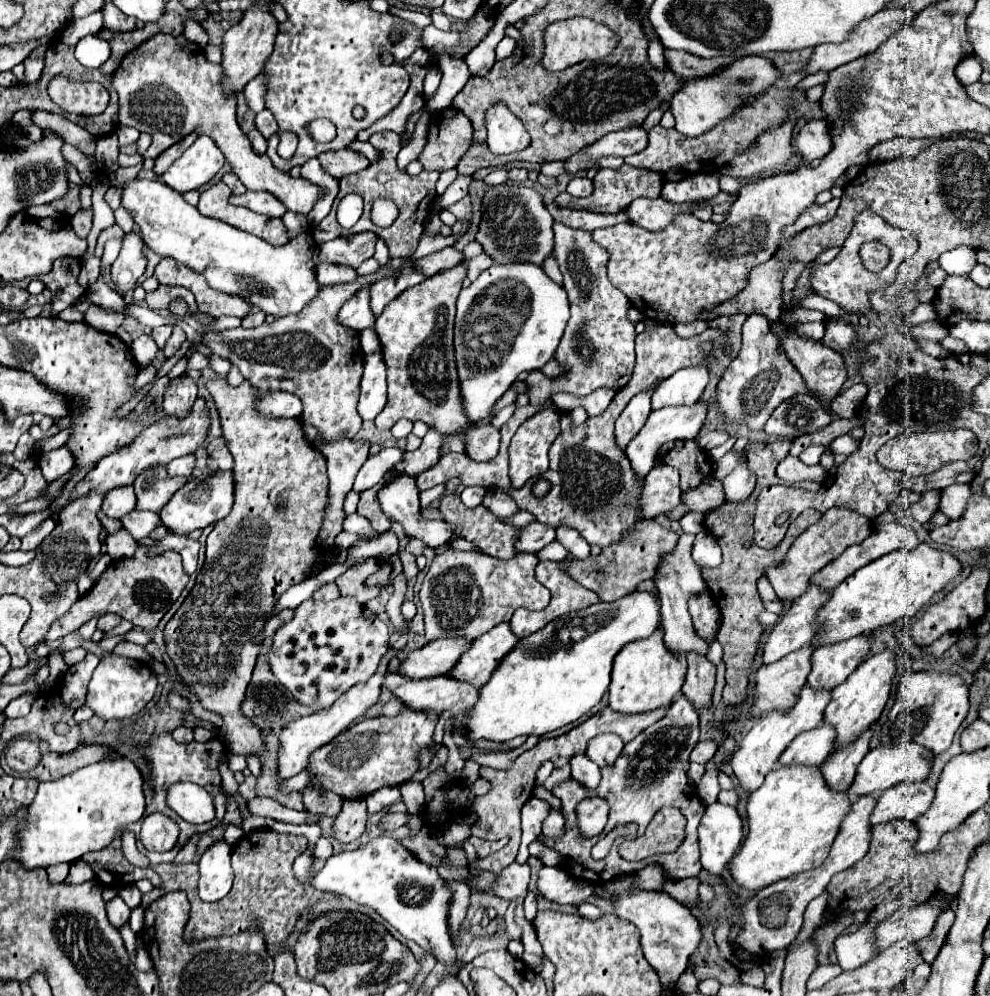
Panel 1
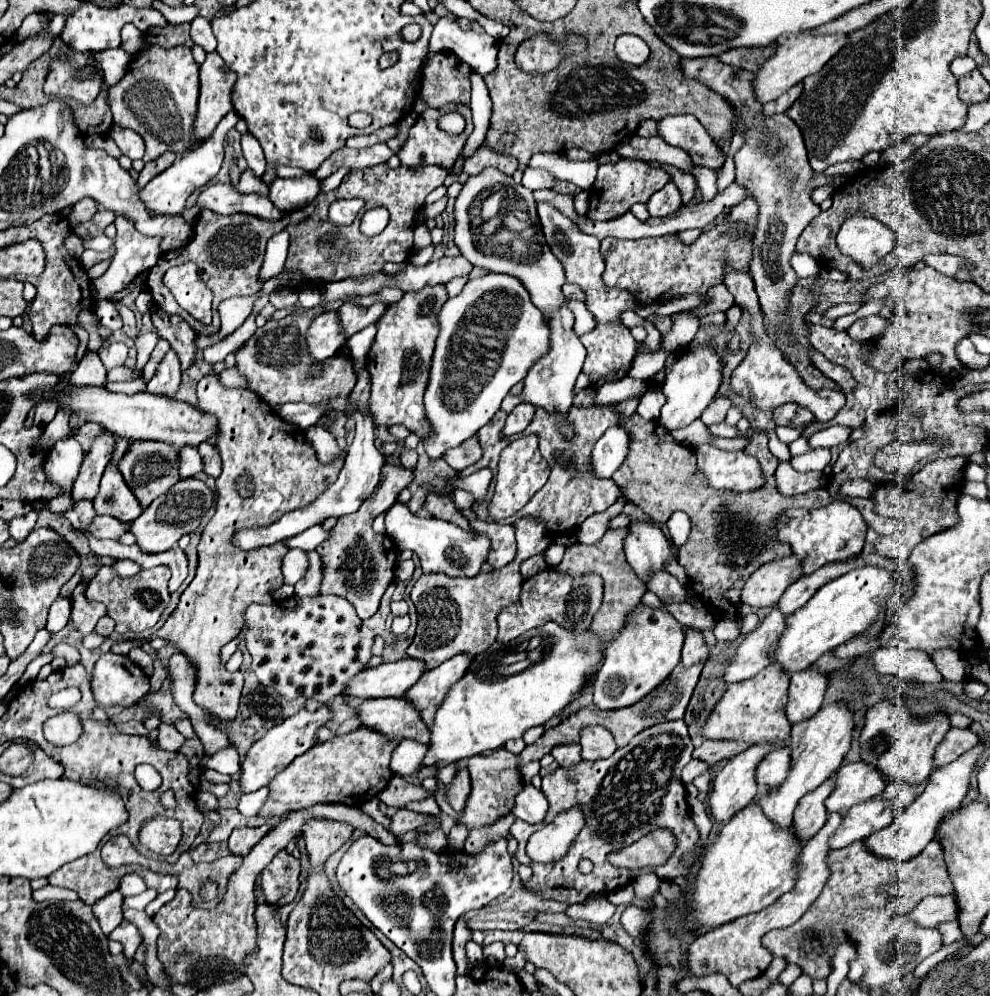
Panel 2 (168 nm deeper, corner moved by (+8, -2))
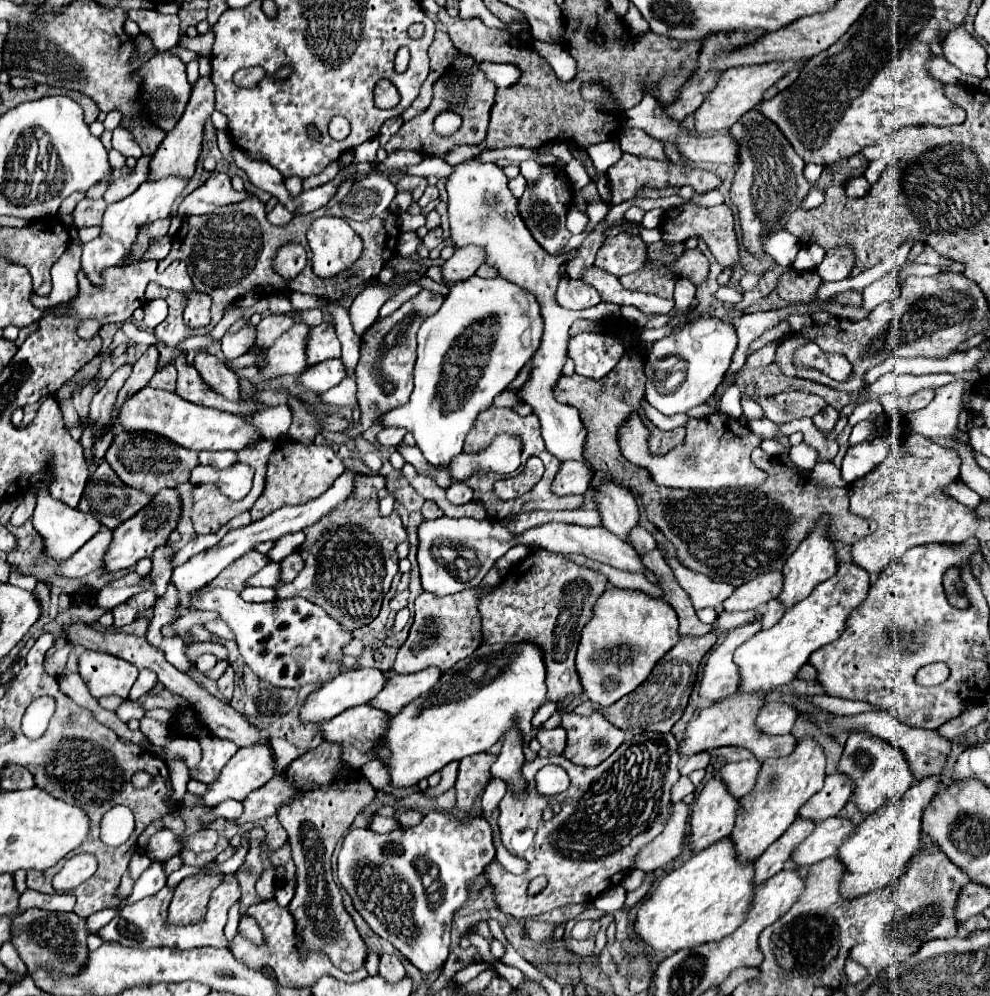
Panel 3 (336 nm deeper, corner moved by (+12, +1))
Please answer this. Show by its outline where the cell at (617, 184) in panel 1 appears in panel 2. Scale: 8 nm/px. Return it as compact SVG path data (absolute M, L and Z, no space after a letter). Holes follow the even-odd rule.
M618 160L616 164L606 164L598 168L598 178L594 188L590 190L588 216L594 220L610 220L622 216L636 202L648 202L648 198L658 192L670 180L668 172L660 168L652 168L648 162L640 160Z

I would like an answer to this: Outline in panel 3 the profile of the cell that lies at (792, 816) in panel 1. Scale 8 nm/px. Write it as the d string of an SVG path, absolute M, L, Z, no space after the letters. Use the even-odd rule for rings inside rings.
M730 839L710 845L710 849L692 855L686 863L656 881L646 901L636 909L636 937L664 957L724 939L742 923L750 907L750 897L754 895L752 875L754 865L738 865L734 861L734 845L730 845Z

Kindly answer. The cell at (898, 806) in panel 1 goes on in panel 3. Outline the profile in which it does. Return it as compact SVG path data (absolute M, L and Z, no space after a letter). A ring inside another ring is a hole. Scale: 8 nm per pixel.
M834 817L830 821L824 821L822 825L816 825L816 829L806 837L794 851L792 851L792 863L806 867L814 865L826 857L832 857L838 851L838 845L846 839L846 833L850 833L854 825L846 819Z

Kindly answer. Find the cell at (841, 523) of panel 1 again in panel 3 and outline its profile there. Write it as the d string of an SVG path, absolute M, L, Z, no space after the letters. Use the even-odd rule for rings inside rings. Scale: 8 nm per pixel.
M764 573L762 577L756 577L738 589L724 601L724 611L748 611L756 609L770 599L776 599L782 591L782 573Z

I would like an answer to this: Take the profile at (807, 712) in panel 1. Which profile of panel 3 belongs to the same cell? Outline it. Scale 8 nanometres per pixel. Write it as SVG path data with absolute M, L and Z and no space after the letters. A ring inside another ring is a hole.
M712 777L700 795L696 795L690 809L690 831L686 835L688 849L698 853L730 835L736 813L738 799L730 797L722 781Z

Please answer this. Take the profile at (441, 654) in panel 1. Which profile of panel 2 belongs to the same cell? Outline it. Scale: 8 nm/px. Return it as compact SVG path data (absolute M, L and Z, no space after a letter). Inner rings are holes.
M402 658L390 664L380 664L376 668L366 668L358 674L350 688L346 688L346 696L350 698L386 698L386 696L402 696L406 694L418 678L426 672L426 662L418 658Z

